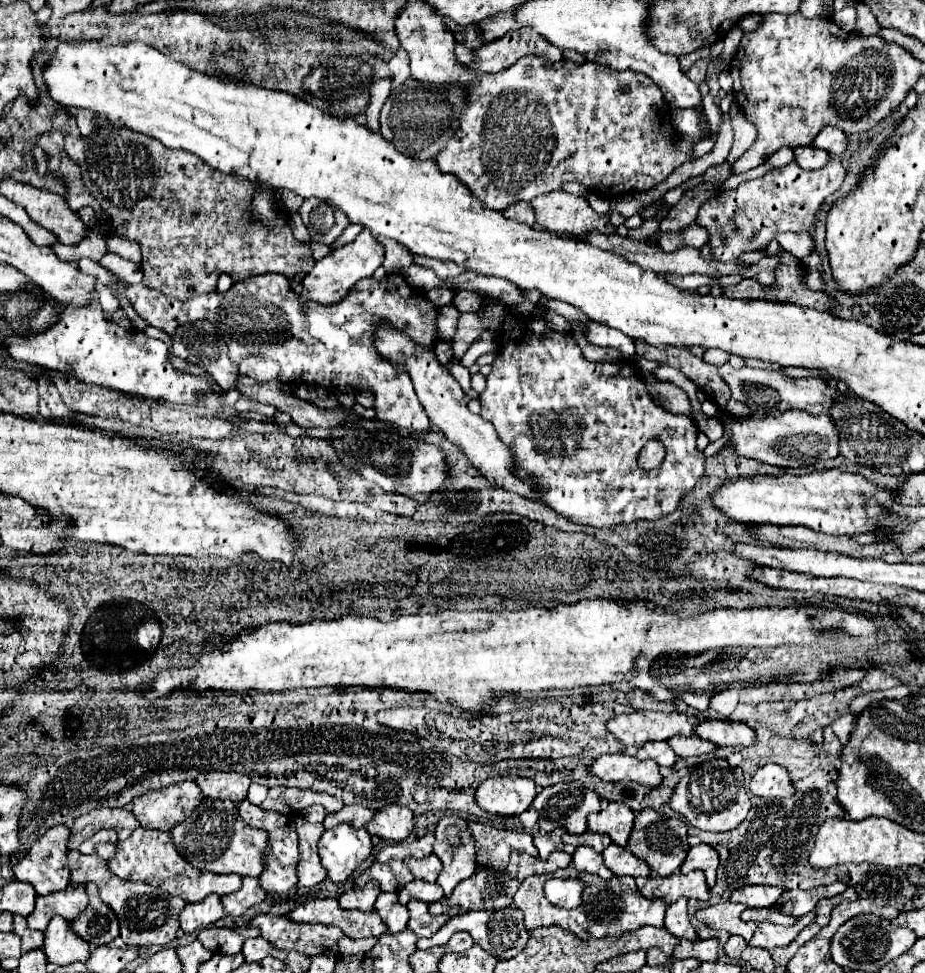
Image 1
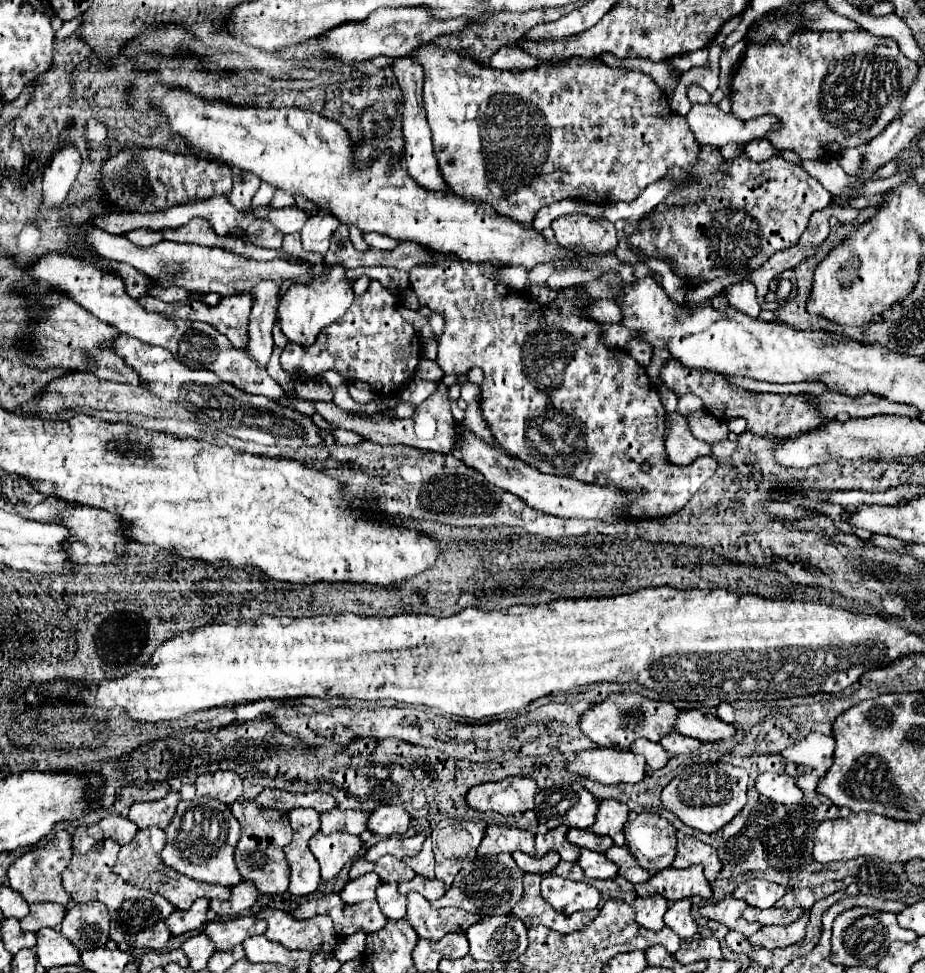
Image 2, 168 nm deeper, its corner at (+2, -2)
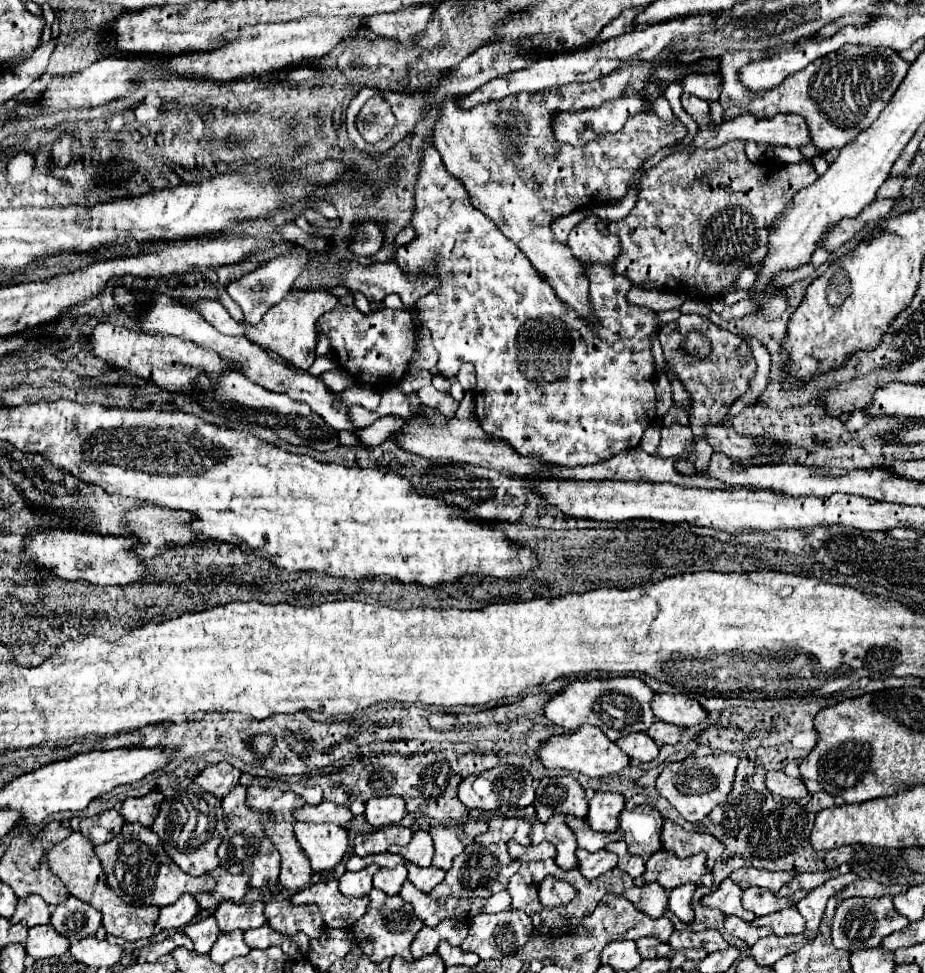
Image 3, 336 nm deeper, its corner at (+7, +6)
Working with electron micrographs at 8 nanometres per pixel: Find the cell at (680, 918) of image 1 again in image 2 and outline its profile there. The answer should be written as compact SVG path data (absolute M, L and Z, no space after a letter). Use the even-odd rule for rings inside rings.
M681 899L675 901L667 913L663 915L663 921L669 929L673 929L683 941L693 939L697 935L697 923L691 917L691 899Z

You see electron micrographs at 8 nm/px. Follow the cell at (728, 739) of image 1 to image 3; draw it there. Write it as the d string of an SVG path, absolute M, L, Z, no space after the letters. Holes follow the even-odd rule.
M656 693L652 697L652 711L664 723L674 723L678 727L690 727L696 723L706 721L706 711L694 701L690 695L670 695L670 693Z

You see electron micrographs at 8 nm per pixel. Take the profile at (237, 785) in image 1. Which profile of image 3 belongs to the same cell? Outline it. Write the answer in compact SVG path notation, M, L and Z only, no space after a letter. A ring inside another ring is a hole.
M216 763L208 765L200 775L194 777L194 783L200 785L204 791L210 791L218 799L226 797L234 785L240 781L240 771L230 763Z

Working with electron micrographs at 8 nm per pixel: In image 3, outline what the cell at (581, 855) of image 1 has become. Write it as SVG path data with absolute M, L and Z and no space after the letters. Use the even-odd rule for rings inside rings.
M578 849L576 855L578 855L578 861L580 861L580 873L590 881L598 879L602 873L614 869L616 863L618 863L616 855L606 851L606 849L596 851L596 853L588 853L584 849Z

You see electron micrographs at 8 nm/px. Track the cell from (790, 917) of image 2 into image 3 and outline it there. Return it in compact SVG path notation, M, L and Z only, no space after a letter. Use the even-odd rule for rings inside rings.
M748 887L748 889L744 891L742 905L744 905L744 909L752 911L756 917L762 917L762 915L770 915L770 913L774 913L774 911L780 911L780 909L784 909L784 907L796 905L802 897L806 897L806 891L800 891L800 893L790 895L790 897L778 897L778 895L774 895L772 891L768 891L768 889Z

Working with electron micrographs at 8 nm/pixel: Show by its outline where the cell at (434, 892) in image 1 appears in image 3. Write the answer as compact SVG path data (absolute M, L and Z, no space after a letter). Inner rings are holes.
M406 863L408 869L408 881L412 881L420 891L430 893L432 887L444 881L444 871L438 867L418 867L414 863Z

